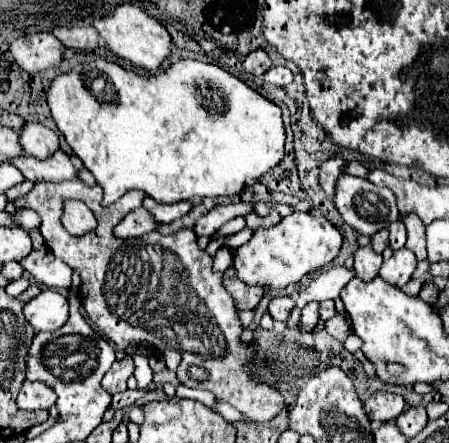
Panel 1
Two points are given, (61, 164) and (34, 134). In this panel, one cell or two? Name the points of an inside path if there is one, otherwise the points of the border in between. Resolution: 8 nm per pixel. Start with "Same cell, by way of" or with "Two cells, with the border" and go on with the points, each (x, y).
Two cells, with the border (26, 154), (44, 160), (44, 158), (49, 158), (50, 156), (52, 156), (52, 154), (55, 154), (60, 149)

